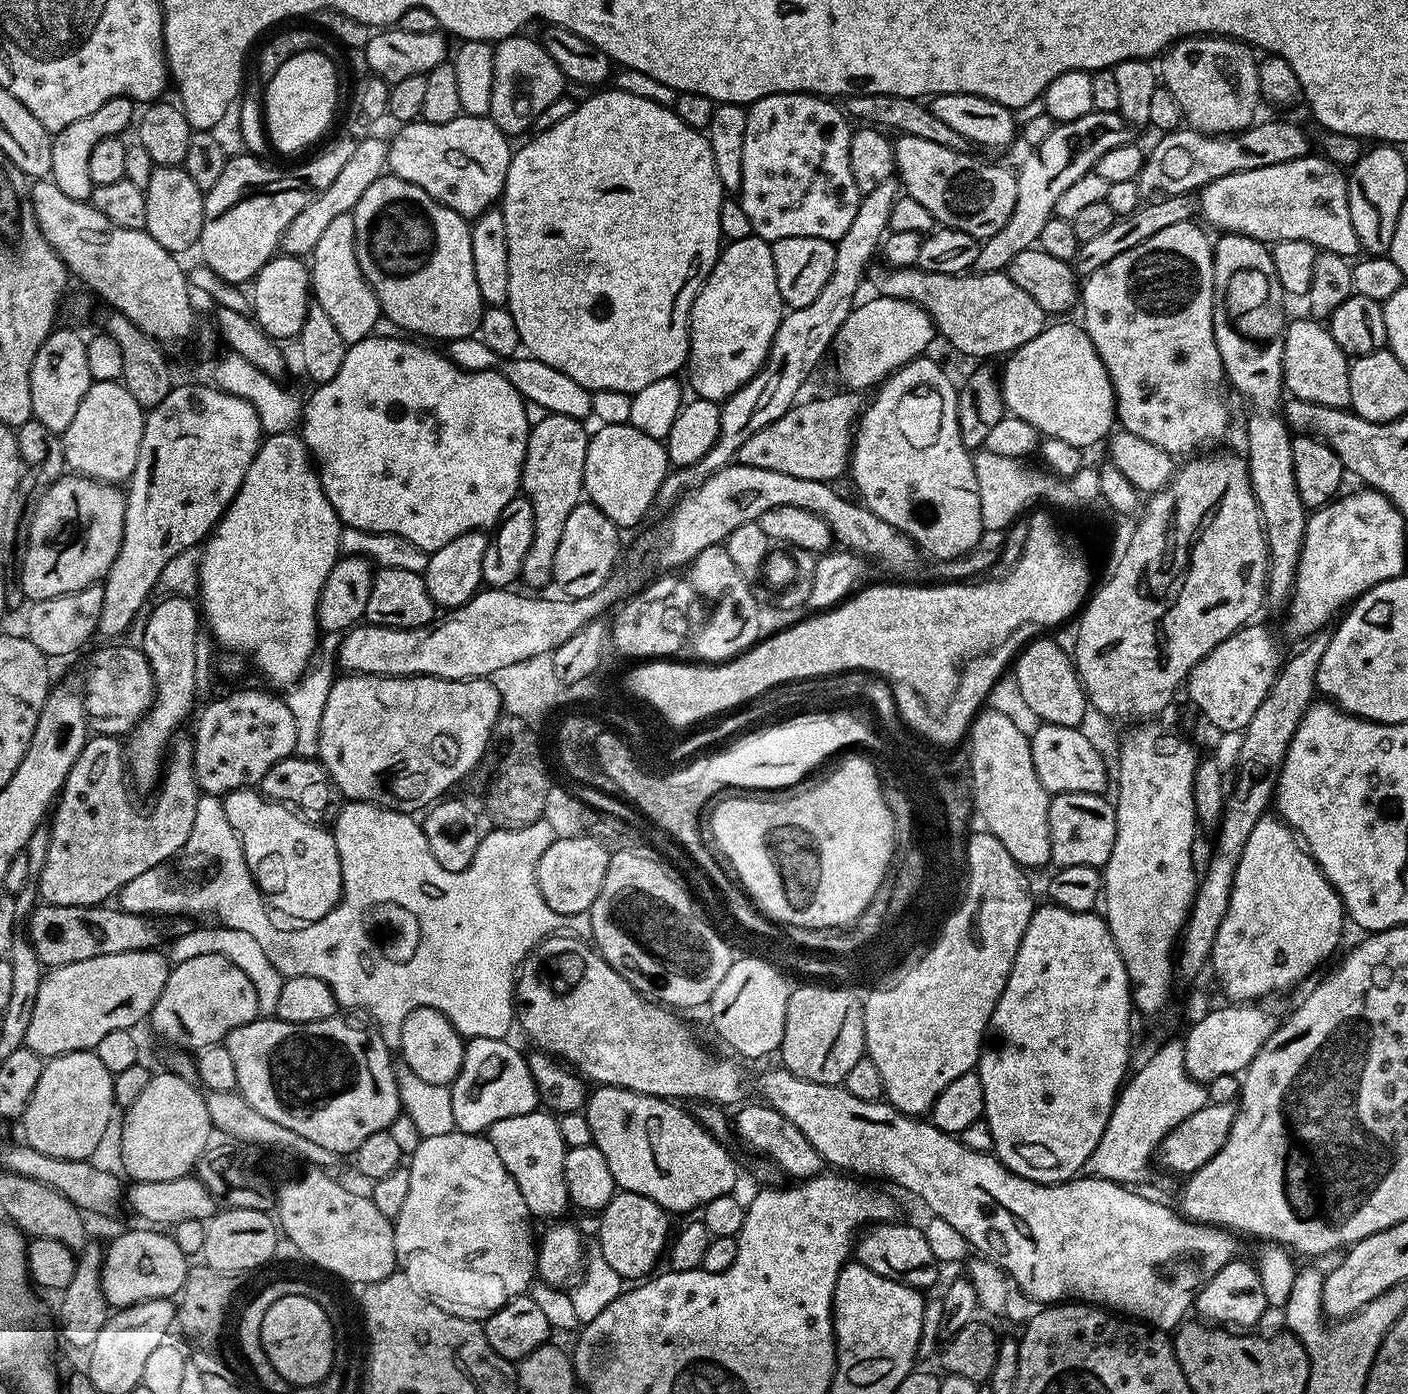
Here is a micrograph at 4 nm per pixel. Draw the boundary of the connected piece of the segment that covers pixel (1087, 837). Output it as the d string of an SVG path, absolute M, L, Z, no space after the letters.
M1057 792L1049 799L1051 863L1057 869L1066 866L1103 869L1116 837L1116 809L1111 799L1104 798L1095 792Z

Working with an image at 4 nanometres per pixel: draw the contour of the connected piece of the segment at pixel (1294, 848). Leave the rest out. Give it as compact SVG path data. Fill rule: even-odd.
M1266 814L1254 826L1254 830L1250 830L1250 838L1248 844L1242 850L1240 861L1238 862L1238 870L1234 874L1234 882L1232 883L1232 893L1230 894L1230 902L1226 910L1226 918L1222 918L1222 926L1218 926L1218 938L1214 938L1214 946L1212 947L1212 959L1210 961L1210 972L1216 975L1218 983L1224 987L1224 992L1232 1002L1260 1002L1263 996L1268 996L1271 992L1284 992L1287 988L1292 988L1299 982L1303 976L1308 976L1336 947L1340 944L1340 935L1344 932L1344 924L1346 925L1346 913L1344 911L1344 903L1340 900L1335 890L1332 889L1332 883L1327 880L1322 871L1316 864L1315 860L1306 858L1305 849L1302 847L1301 841L1297 839L1291 828L1279 818L1273 818Z

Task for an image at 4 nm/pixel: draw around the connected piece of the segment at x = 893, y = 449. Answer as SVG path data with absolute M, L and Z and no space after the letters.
M921 358L911 360L906 366L902 366L897 372L893 372L883 384L875 389L876 397L867 401L866 407L860 414L859 421L854 429L854 439L852 442L852 454L850 457L850 477L854 485L855 491L860 496L865 508L870 509L874 514L878 514L878 518L882 518L882 522L890 522L890 526L894 526L899 532L904 532L912 539L912 543L917 549L929 552L932 556L937 556L937 561L958 559L960 556L966 555L980 541L980 535L984 532L985 527L982 522L982 506L978 498L978 478L974 474L974 466L972 465L973 453L968 450L967 446L962 442L962 434L959 433L958 424L958 402L957 385L952 385L952 380L929 358Z

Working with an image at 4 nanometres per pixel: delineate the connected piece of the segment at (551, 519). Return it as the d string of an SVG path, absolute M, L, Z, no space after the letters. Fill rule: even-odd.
M541 415L541 420L531 425L526 446L524 469L520 475L523 495L534 506L534 542L524 559L520 571L520 580L528 583L532 590L544 590L547 584L553 583L554 554L558 554L558 542L562 542L562 529L566 526L566 518L570 518L570 510L582 503L584 496L584 467L586 466L586 450L590 439L589 429L585 421L566 418L565 416Z

